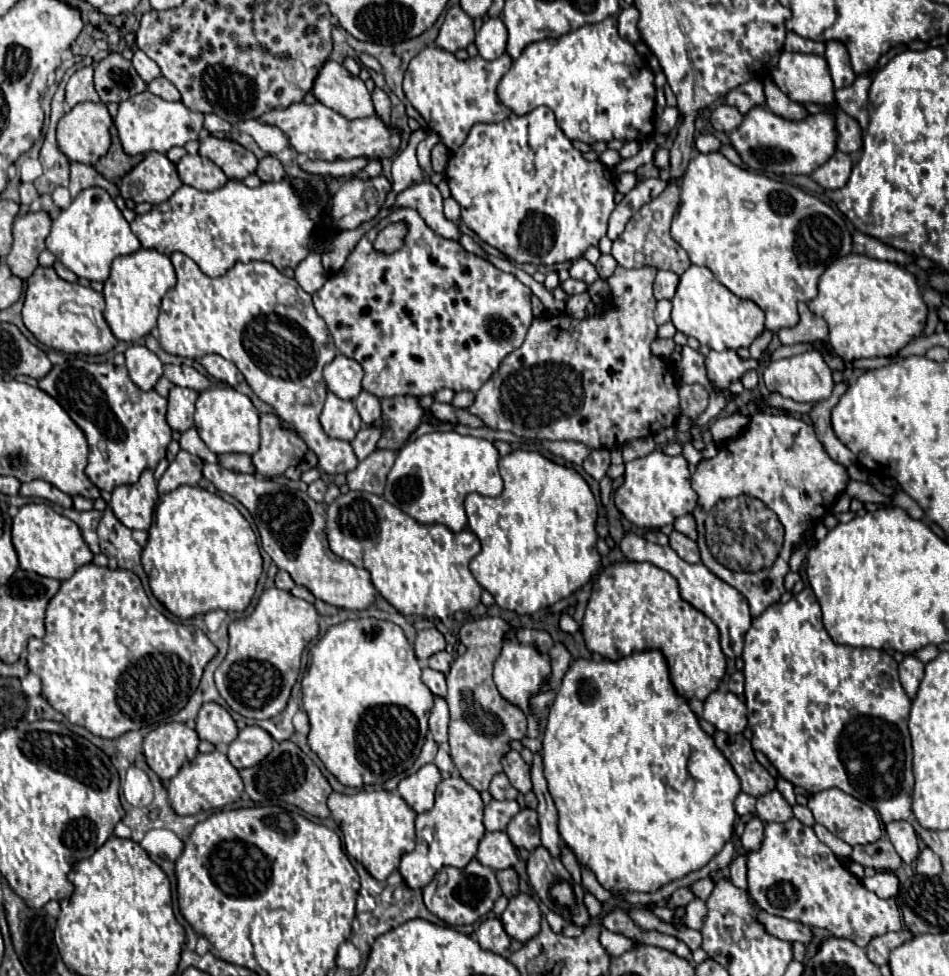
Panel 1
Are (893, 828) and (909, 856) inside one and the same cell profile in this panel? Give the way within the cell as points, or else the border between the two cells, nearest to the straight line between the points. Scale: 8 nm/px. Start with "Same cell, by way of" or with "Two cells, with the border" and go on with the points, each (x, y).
Same cell, by way of (903, 842)

